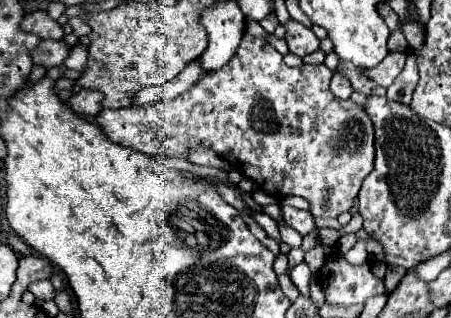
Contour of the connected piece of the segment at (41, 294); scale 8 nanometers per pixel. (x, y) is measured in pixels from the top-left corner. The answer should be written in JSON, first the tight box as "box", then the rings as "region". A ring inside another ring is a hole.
{"box":[29,280,55,300],"region":[[[37,280],[37,282],[31,282],[29,290],[35,294],[35,298],[39,300],[53,300],[55,298],[55,288],[49,280]]]}

